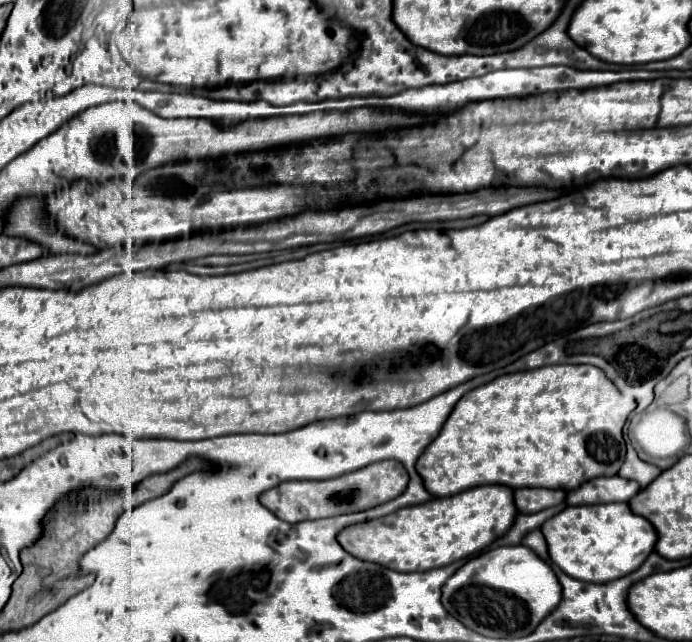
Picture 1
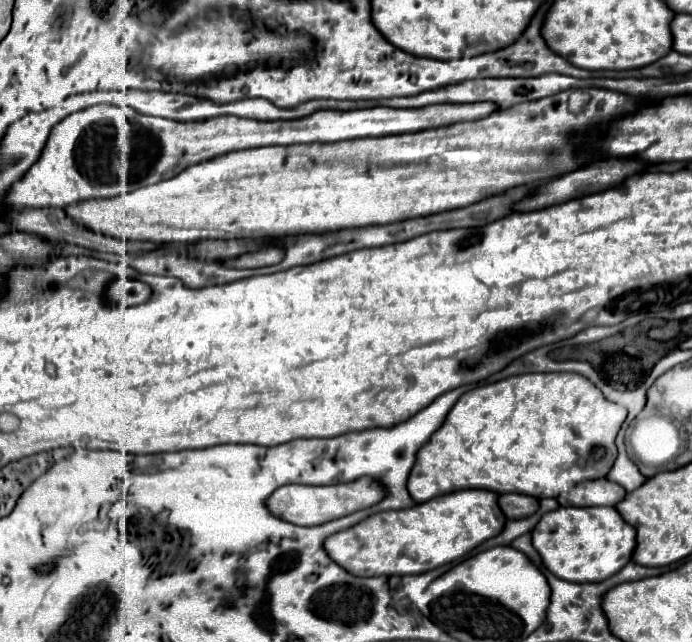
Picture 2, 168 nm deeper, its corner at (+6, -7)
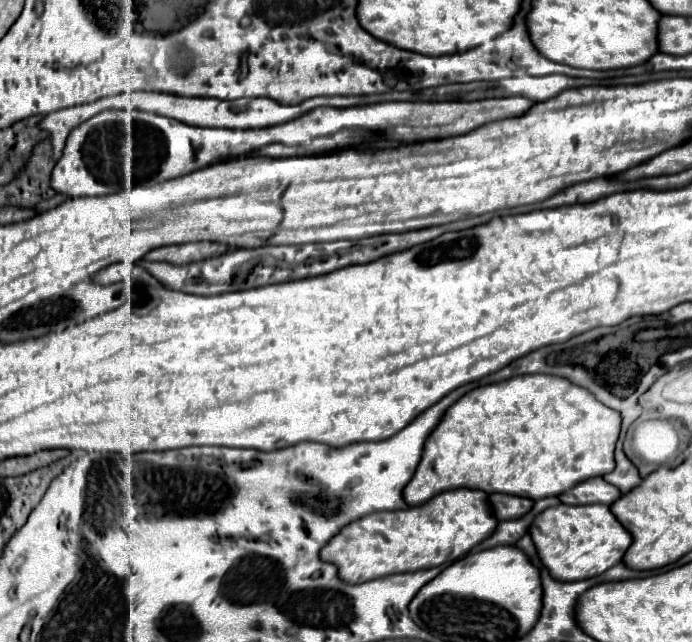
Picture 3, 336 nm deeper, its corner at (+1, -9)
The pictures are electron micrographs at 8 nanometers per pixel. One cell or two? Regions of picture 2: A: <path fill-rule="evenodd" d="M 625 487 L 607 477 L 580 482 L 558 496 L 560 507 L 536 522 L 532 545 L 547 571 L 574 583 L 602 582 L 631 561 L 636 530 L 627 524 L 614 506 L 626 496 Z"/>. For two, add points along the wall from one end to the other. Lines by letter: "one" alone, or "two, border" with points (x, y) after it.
A: two, border (560, 507), (567, 504), (576, 506), (608, 505), (613, 507)

